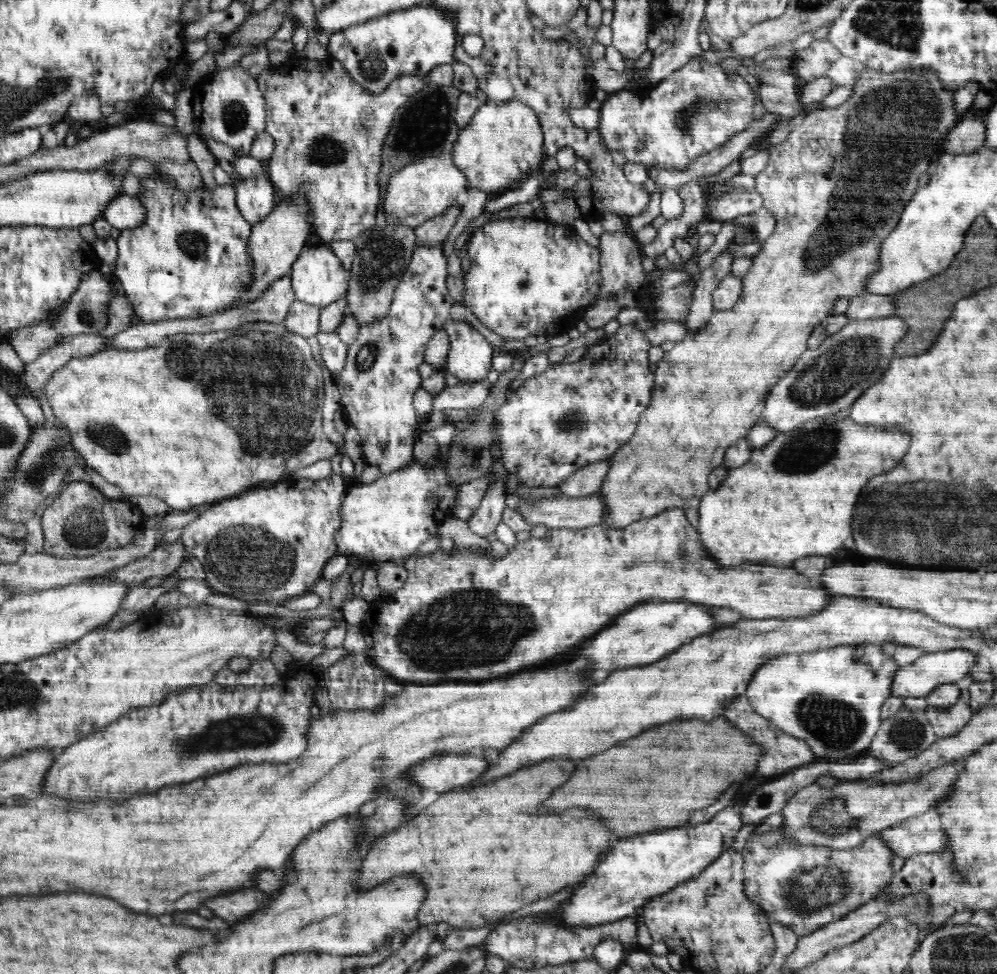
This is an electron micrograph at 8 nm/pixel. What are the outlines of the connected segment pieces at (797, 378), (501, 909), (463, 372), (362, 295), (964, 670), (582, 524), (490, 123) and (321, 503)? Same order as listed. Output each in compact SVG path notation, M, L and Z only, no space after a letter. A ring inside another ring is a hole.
M896 316L848 321L838 332L828 335L818 348L804 351L784 378L772 386L759 422L785 433L802 429L804 423L814 418L849 410L868 387L880 380L890 361L898 358L892 348L906 332L908 324Z
M560 758L546 759L546 762L530 765L491 783L442 794L436 802L422 808L414 820L410 818L402 822L400 828L378 836L370 844L372 850L368 849L361 862L358 888L368 890L392 876L418 874L428 888L426 902L418 912L419 926L448 922L451 927L476 929L493 924L526 904L548 898L562 888L582 882L592 872L598 854L608 846L612 834L604 828L604 824L596 824L596 816L592 816L592 812L584 812L580 808L548 816L540 816L540 812L536 812L536 808L540 808L540 804L548 800L548 796L564 784L572 772L574 764L570 760L564 760L562 764Z
M447 321L448 358L444 370L448 370L465 383L487 379L492 370L492 358L498 352L472 325L464 321Z
M381 223L380 227L366 231L360 239L353 241L357 253L349 270L350 280L346 301L348 301L349 313L355 316L359 327L379 322L387 315L395 286L406 272L411 256L416 250L414 229L403 224Z
M966 651L934 652L922 655L912 664L899 667L892 678L890 692L892 696L905 698L926 698L940 684L957 684L964 678L970 678L970 672L976 669L976 658Z
M599 493L586 497L565 497L564 495L541 499L532 504L520 498L517 512L528 524L542 525L551 529L582 529L601 525L605 502Z
M516 100L504 103L488 101L479 107L472 121L459 130L459 136L451 149L451 155L452 160L456 162L456 168L464 172L464 177L468 181L467 188L480 188L488 198L515 187L516 184L539 172L546 158L543 147L544 128L540 125L540 118L536 117L536 113L530 106Z
M332 472L329 477L315 481L310 479L287 479L259 488L250 488L248 491L236 497L211 504L210 509L201 512L195 520L192 520L188 525L183 527L180 538L181 543L192 557L197 558L203 564L205 582L208 583L210 589L215 593L229 595L230 597L246 602L266 601L274 604L284 602L290 597L303 596L309 593L312 587L321 579L324 565L337 554L335 532L340 528L339 508L342 504L343 496L350 485L349 481L345 479L345 476L342 477L342 475Z

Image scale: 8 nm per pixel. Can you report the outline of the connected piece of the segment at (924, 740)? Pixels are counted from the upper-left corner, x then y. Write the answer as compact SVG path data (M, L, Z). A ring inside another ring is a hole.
M902 708L899 712L896 712L894 717L884 720L880 724L867 754L872 755L874 758L883 759L887 764L895 767L904 760L918 756L918 754L930 748L930 745L937 739L938 736L924 712Z

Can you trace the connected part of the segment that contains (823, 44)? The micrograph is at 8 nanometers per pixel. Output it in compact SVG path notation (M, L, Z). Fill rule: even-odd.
M828 39L813 40L796 58L797 72L800 83L824 77L833 62L841 56L840 50Z

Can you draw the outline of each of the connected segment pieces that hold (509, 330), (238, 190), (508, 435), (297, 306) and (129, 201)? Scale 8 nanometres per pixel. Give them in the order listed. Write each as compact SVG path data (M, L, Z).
M513 217L509 219L495 220L488 222L472 232L468 242L468 258L471 262L469 271L463 277L464 296L461 297L461 304L472 311L474 316L477 316L486 328L499 334L506 340L524 340L528 336L544 335L556 336L562 334L569 327L575 326L576 322L582 318L584 311L596 302L599 294L599 288L602 287L602 276L600 276L601 256L599 248L594 248L588 245L578 235L577 230L572 230L572 227L566 226L566 230L562 228L552 228L550 222L538 222L538 218L530 217Z
M266 175L243 180L234 187L237 207L250 224L264 220L273 211L279 193Z
M622 325L616 331L614 338L606 336L601 341L591 345L577 362L549 364L543 372L526 380L515 390L515 393L511 397L508 397L504 401L504 404L494 411L493 420L495 420L495 426L497 426L497 439L499 440L501 459L503 460L505 470L508 473L514 472L519 478L520 484L524 487L536 488L544 486L548 488L557 486L558 483L562 483L564 479L567 479L581 468L587 467L588 464L594 464L595 462L600 462L600 460L606 460L606 458L611 457L634 434L641 412L644 412L648 404L651 403L655 374L650 371L650 366L648 365L648 349L650 347L652 346L645 339L645 332L644 336L642 336L642 330L638 330L636 326Z
M296 299L291 302L284 325L291 333L310 338L319 331L320 313L321 309L317 306Z
M115 196L115 199L107 204L106 215L103 218L118 230L136 228L144 222L145 210L136 197Z

